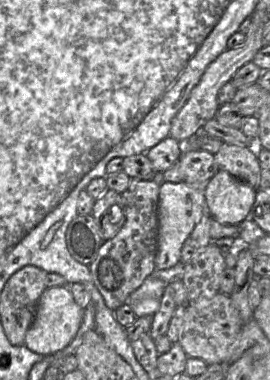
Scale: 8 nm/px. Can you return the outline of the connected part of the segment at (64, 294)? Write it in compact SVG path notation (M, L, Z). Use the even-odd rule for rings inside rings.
M69 287L46 288L39 299L33 323L26 332L24 345L41 356L62 351L77 334L82 323L83 312L84 309L77 305Z

